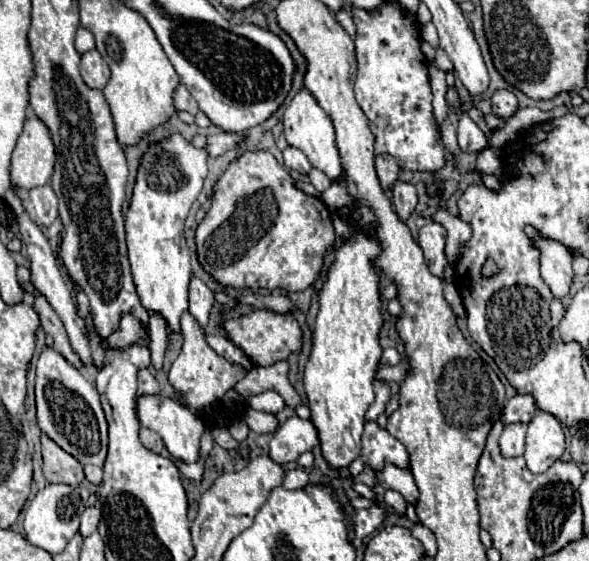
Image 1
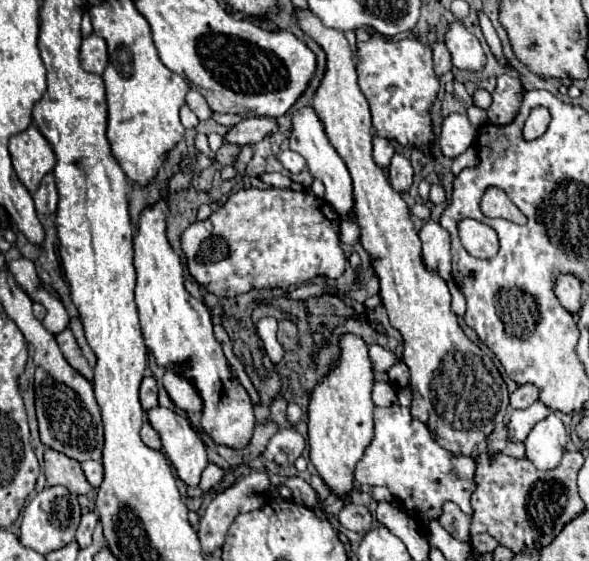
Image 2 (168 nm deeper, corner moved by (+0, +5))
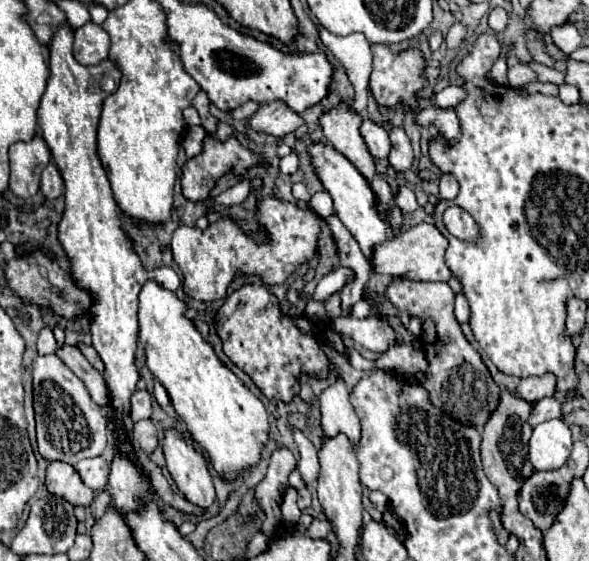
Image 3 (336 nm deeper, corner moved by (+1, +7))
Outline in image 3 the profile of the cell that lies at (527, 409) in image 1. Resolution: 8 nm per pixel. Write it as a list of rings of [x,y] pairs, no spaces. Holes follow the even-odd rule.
[[[542,375],[542,377],[522,379],[514,393],[516,393],[516,397],[520,397],[528,403],[536,403],[542,397],[552,397],[554,389],[556,389],[556,379],[552,375]]]

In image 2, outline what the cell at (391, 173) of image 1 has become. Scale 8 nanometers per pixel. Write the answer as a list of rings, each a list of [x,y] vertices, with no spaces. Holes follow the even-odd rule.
[[[375,135],[375,137],[373,137],[373,159],[375,159],[375,163],[377,163],[379,167],[387,167],[393,155],[395,155],[393,145],[391,145],[385,137]]]

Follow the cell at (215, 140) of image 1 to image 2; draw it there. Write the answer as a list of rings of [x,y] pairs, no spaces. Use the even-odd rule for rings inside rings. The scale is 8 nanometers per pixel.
[[[245,117],[239,125],[231,127],[231,131],[225,135],[225,141],[235,145],[259,143],[265,137],[269,137],[275,129],[277,121],[271,117]]]

